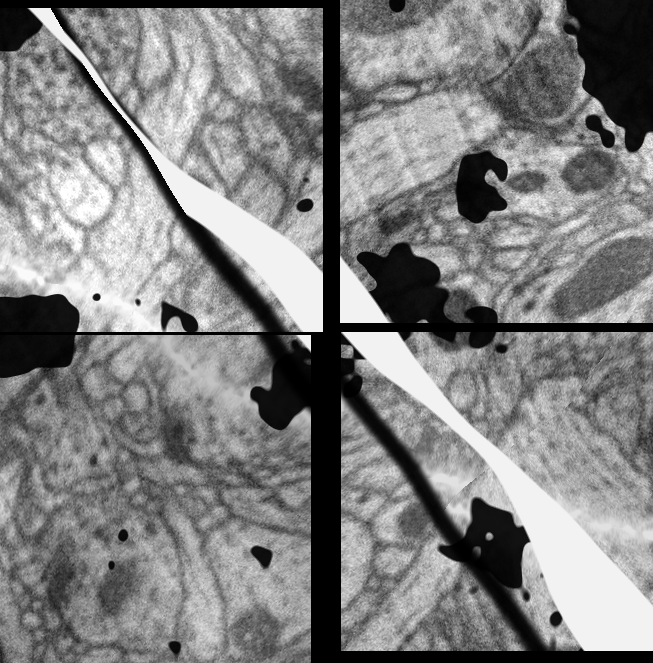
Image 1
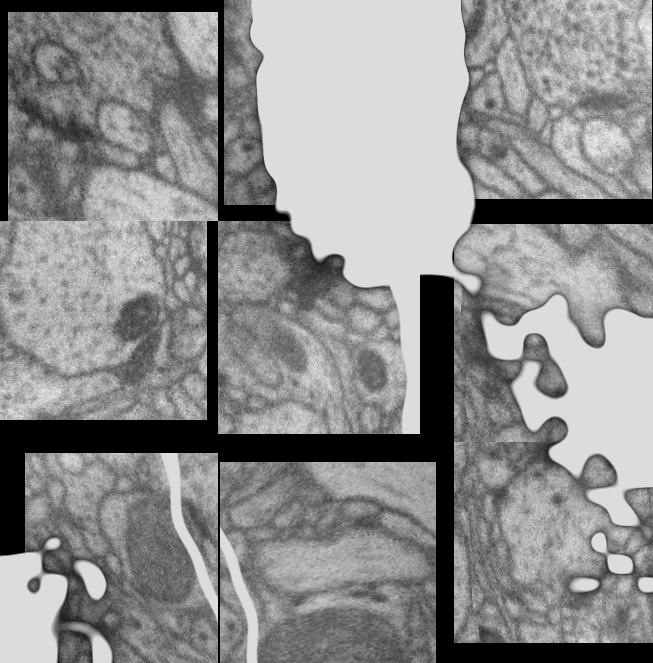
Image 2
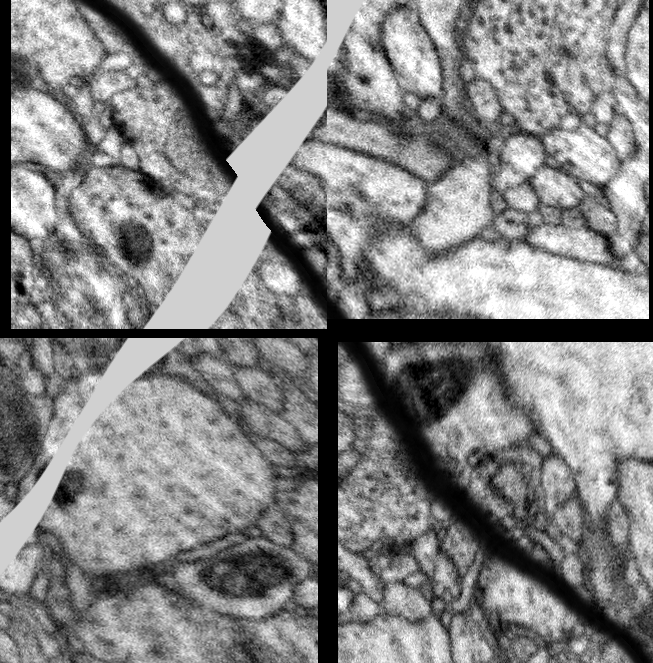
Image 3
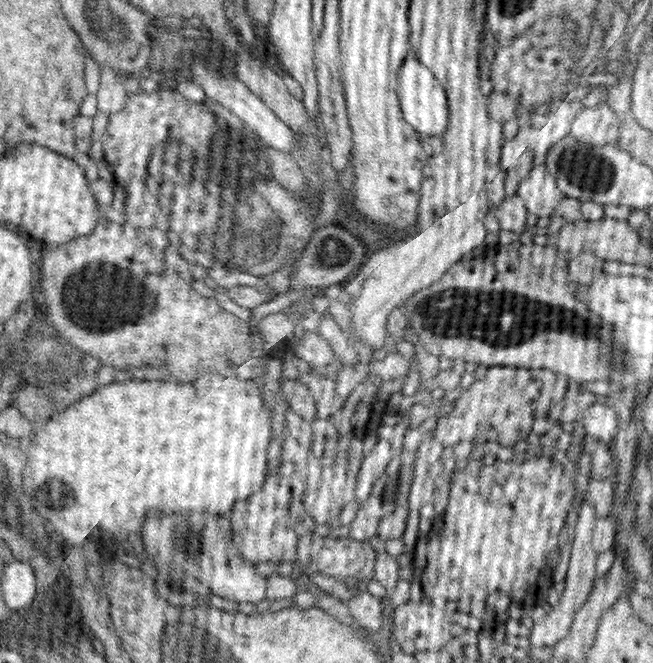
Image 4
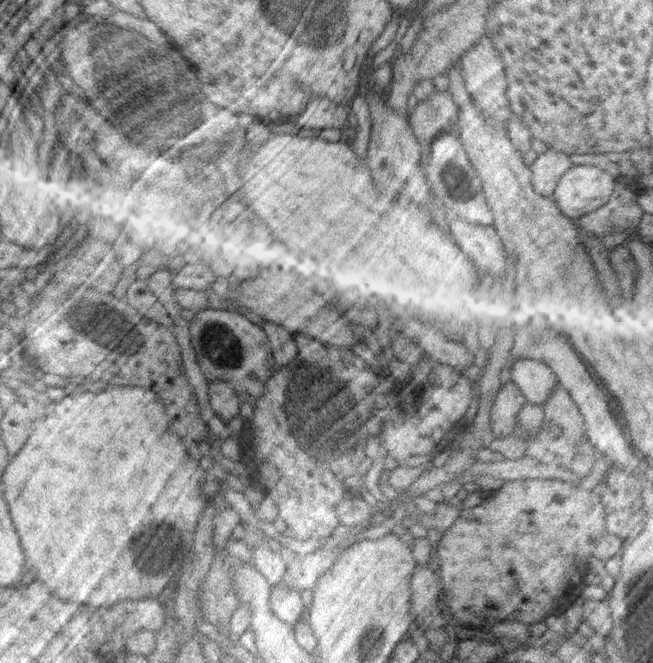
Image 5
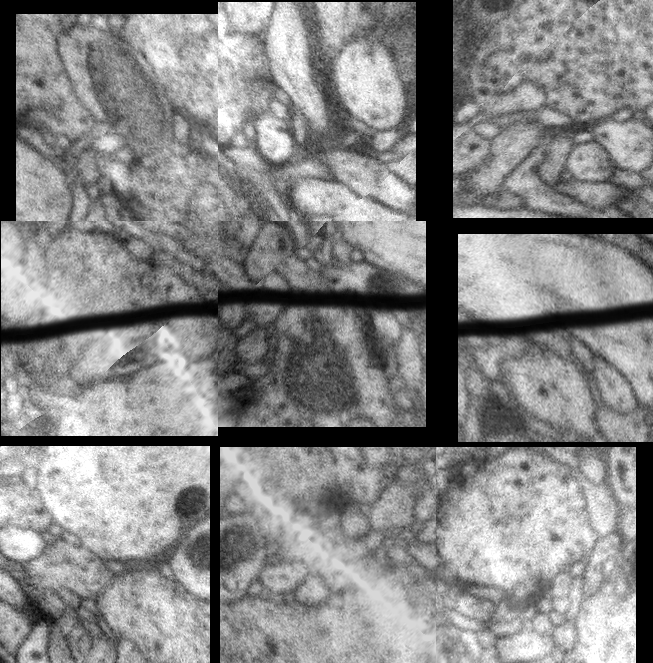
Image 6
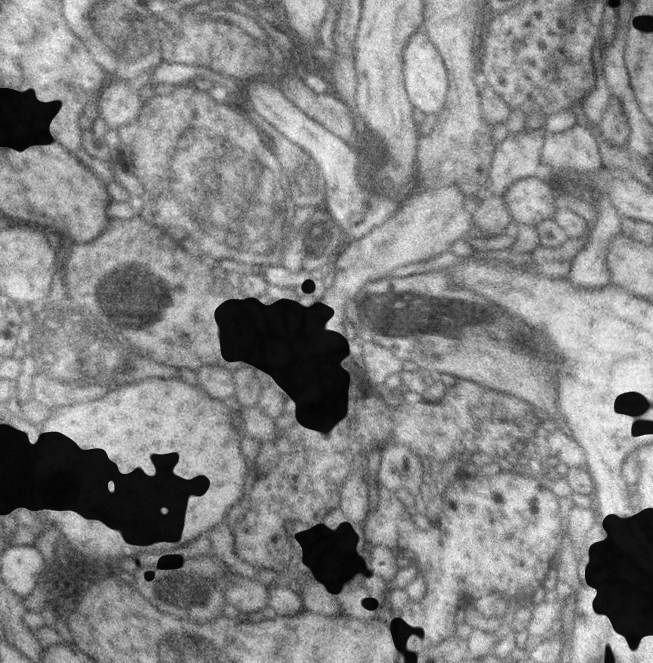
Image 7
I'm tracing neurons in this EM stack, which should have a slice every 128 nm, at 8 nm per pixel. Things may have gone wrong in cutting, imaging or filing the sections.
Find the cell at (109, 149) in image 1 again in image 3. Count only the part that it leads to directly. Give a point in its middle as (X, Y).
(554, 187)

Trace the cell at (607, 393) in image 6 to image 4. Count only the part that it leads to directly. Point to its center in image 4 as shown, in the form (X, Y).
(599, 421)

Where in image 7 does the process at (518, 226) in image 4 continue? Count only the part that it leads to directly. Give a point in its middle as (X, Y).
(491, 215)

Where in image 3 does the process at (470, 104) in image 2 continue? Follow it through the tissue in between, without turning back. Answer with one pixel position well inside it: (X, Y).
(487, 106)

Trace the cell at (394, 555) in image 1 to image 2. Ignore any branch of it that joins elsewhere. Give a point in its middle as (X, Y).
(245, 156)

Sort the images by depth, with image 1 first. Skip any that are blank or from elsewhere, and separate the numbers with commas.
1, 5, 2, 6, 3, 7, 4

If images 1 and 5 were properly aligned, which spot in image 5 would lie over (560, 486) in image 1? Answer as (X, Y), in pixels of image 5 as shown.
(97, 470)

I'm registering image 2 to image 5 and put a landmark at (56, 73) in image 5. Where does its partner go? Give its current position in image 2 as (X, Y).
(96, 549)

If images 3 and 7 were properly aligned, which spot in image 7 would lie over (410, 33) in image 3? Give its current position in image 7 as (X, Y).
(419, 44)

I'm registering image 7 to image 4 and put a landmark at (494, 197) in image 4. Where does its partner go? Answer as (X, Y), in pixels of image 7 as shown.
(464, 212)

